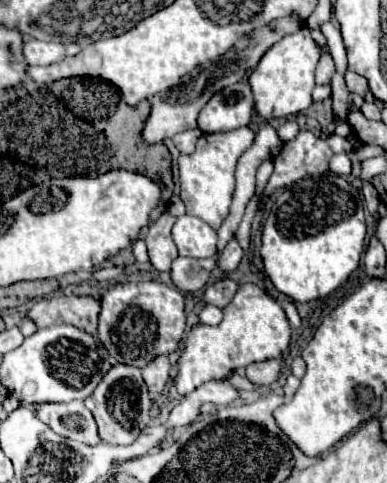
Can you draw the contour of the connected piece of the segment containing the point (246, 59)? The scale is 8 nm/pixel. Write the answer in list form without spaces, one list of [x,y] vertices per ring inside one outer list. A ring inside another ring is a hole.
[[[284,17],[284,19],[278,19],[278,21],[272,21],[270,25],[266,27],[260,27],[256,29],[252,35],[246,35],[242,37],[236,47],[226,53],[222,59],[218,61],[212,61],[212,63],[206,63],[202,69],[194,69],[192,73],[188,73],[186,77],[182,77],[182,81],[174,87],[174,89],[168,89],[164,93],[158,93],[154,97],[150,97],[150,115],[144,123],[144,129],[142,129],[142,139],[146,143],[162,143],[164,139],[172,139],[176,133],[182,133],[186,129],[194,129],[196,127],[196,119],[198,119],[198,113],[200,109],[208,103],[208,99],[218,93],[220,89],[228,87],[228,85],[234,85],[240,81],[240,77],[244,77],[250,69],[254,69],[260,61],[260,57],[276,43],[280,41],[284,35],[290,35],[290,33],[296,33],[300,29],[300,21],[296,17]]]

